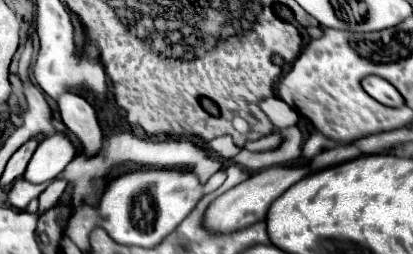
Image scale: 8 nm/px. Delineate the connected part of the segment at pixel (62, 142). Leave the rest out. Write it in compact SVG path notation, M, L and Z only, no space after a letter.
M56 135L50 139L42 139L38 149L34 151L24 179L32 183L48 183L54 177L62 173L62 169L72 161L74 145L70 139L64 139L64 135Z

